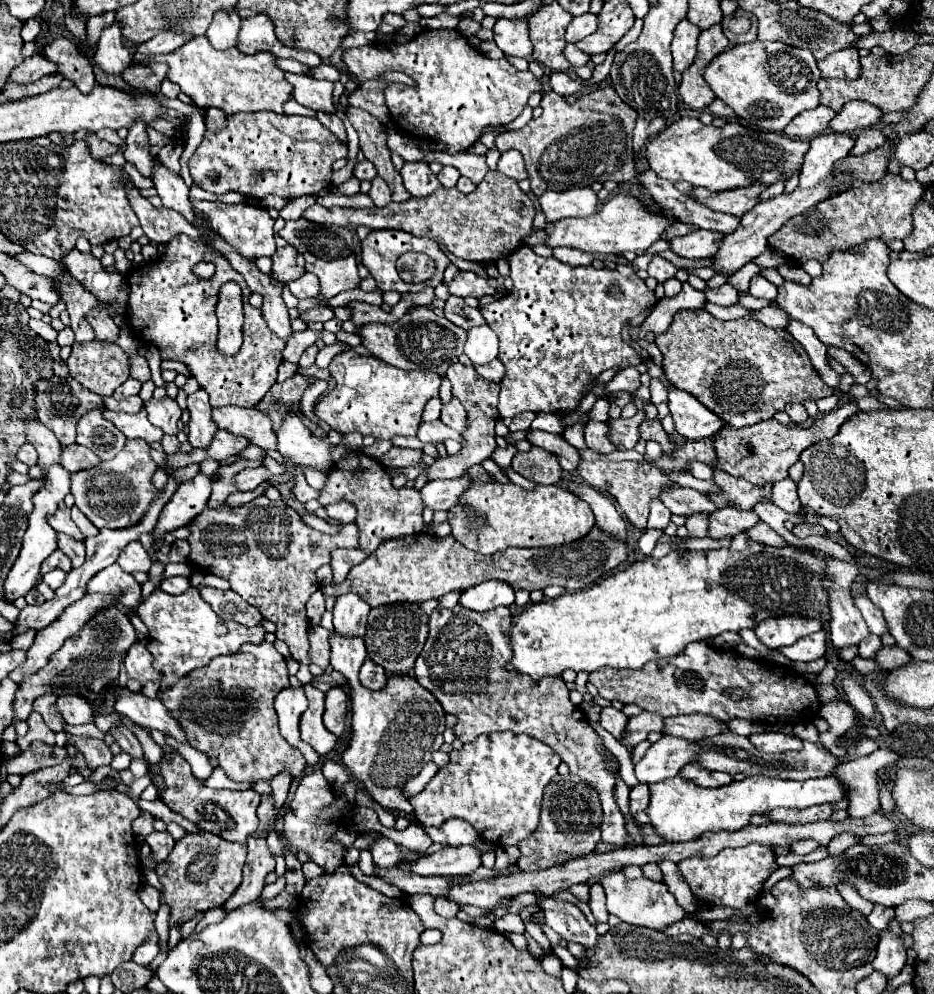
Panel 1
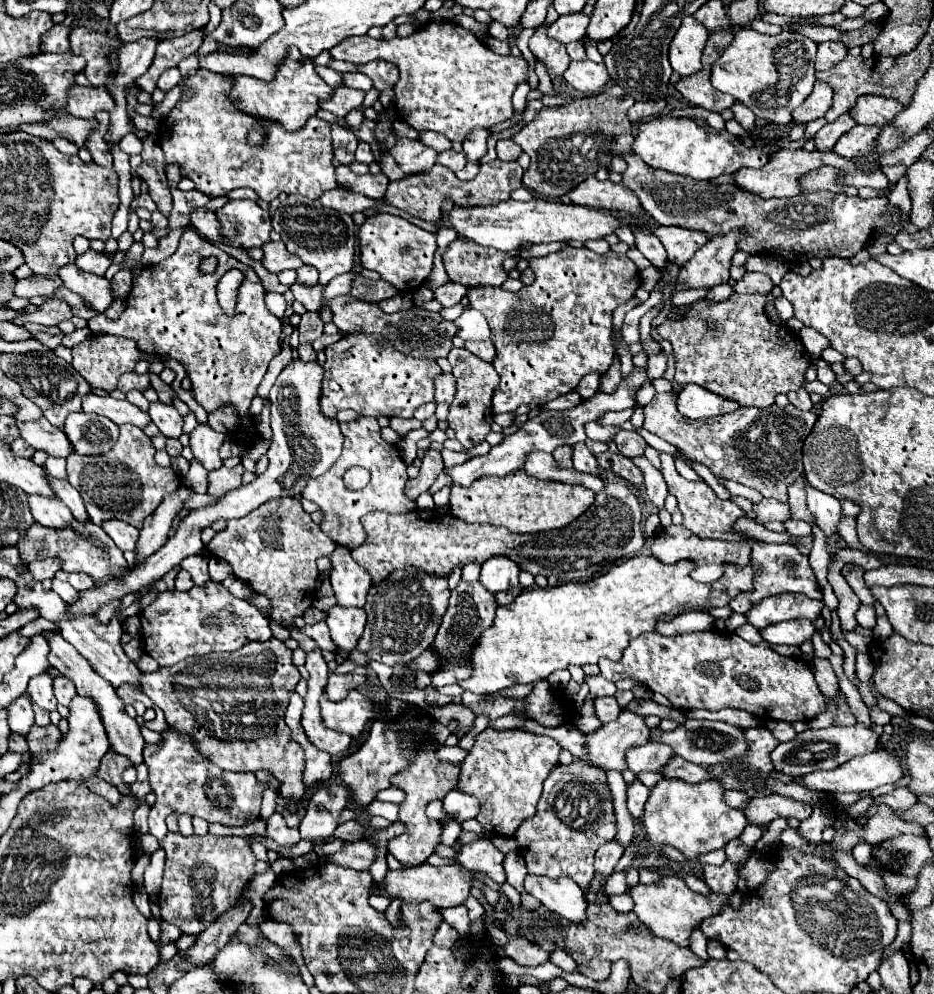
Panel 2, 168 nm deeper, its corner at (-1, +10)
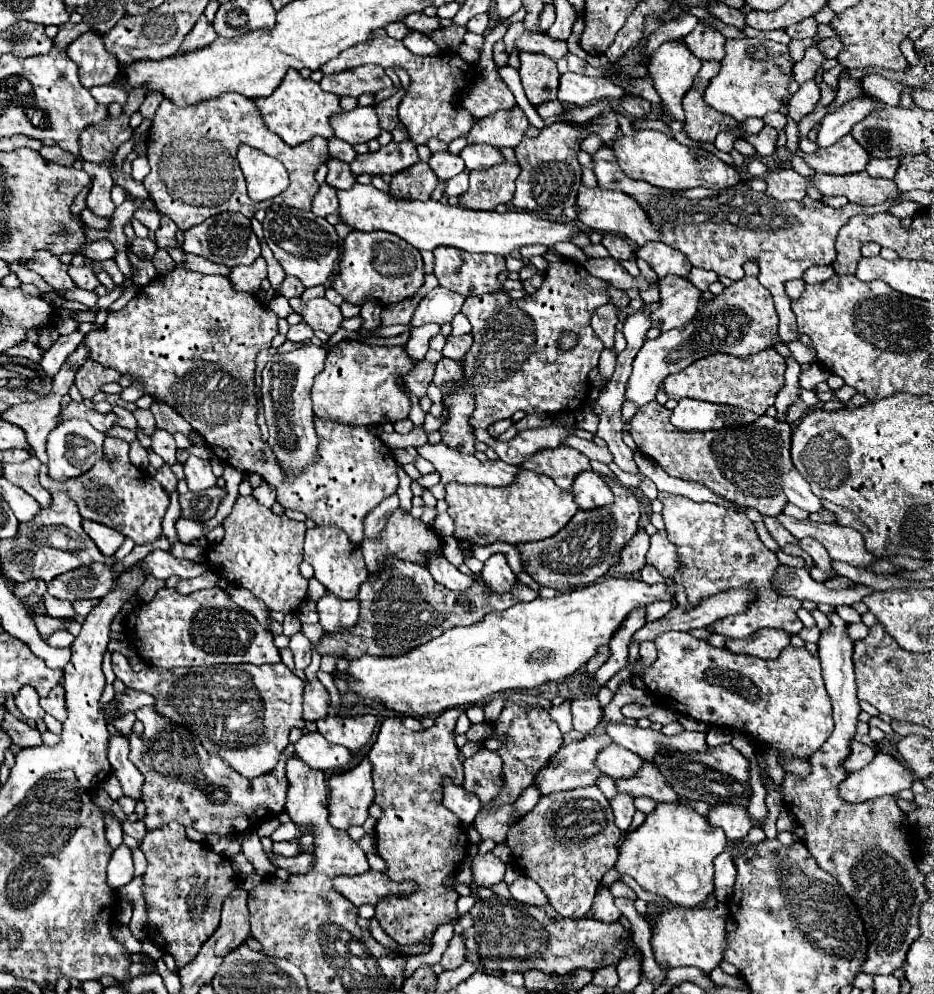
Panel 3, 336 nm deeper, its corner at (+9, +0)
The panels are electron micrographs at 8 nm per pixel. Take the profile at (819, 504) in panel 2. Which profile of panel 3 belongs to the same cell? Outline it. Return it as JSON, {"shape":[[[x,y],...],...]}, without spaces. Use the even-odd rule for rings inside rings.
{"shape":[[[792,469],[782,477],[782,487],[792,505],[802,507],[808,513],[816,513],[822,509],[822,501],[810,491],[810,485],[804,481],[804,477],[796,469]]]}

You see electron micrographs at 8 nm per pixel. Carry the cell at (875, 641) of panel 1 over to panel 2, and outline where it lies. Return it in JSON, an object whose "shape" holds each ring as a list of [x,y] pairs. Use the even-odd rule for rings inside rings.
{"shape":[[[860,605],[858,611],[856,611],[856,621],[858,621],[862,627],[874,627],[874,625],[876,625],[874,607],[872,607],[872,605]]]}

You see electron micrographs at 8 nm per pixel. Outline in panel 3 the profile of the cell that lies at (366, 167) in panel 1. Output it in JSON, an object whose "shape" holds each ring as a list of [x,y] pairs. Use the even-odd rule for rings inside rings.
{"shape":[[[332,137],[332,139],[328,141],[328,151],[330,151],[330,157],[342,159],[342,161],[346,161],[346,163],[352,163],[352,161],[358,157],[356,151],[354,151],[354,147],[352,147],[350,143],[344,143],[344,141],[336,139],[336,137]]]}

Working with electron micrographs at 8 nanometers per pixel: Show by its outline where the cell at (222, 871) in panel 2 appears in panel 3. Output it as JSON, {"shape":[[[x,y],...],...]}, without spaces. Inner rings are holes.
{"shape":[[[168,823],[146,833],[140,849],[148,861],[142,891],[148,905],[148,925],[156,929],[154,943],[170,953],[178,967],[184,967],[216,931],[222,903],[238,887],[238,875],[228,859],[220,857],[204,843],[188,839],[180,823]]]}

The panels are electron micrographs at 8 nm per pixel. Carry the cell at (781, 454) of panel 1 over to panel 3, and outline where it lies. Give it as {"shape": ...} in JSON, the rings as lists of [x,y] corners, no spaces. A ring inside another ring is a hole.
{"shape":[[[652,401],[636,411],[630,419],[630,433],[638,449],[656,461],[668,475],[706,485],[712,493],[746,507],[754,507],[760,515],[778,515],[788,499],[780,487],[784,471],[794,465],[790,461],[792,425],[762,415],[746,427],[720,431],[680,431],[670,423],[670,409]]]}

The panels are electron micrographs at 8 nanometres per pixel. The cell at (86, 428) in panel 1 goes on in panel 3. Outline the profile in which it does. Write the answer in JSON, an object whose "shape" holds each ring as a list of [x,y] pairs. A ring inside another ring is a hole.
{"shape":[[[62,421],[50,435],[48,435],[48,475],[52,479],[68,479],[68,477],[76,477],[86,473],[100,457],[102,457],[102,443],[104,443],[104,433],[100,433],[98,429],[94,429],[88,421]]]}

